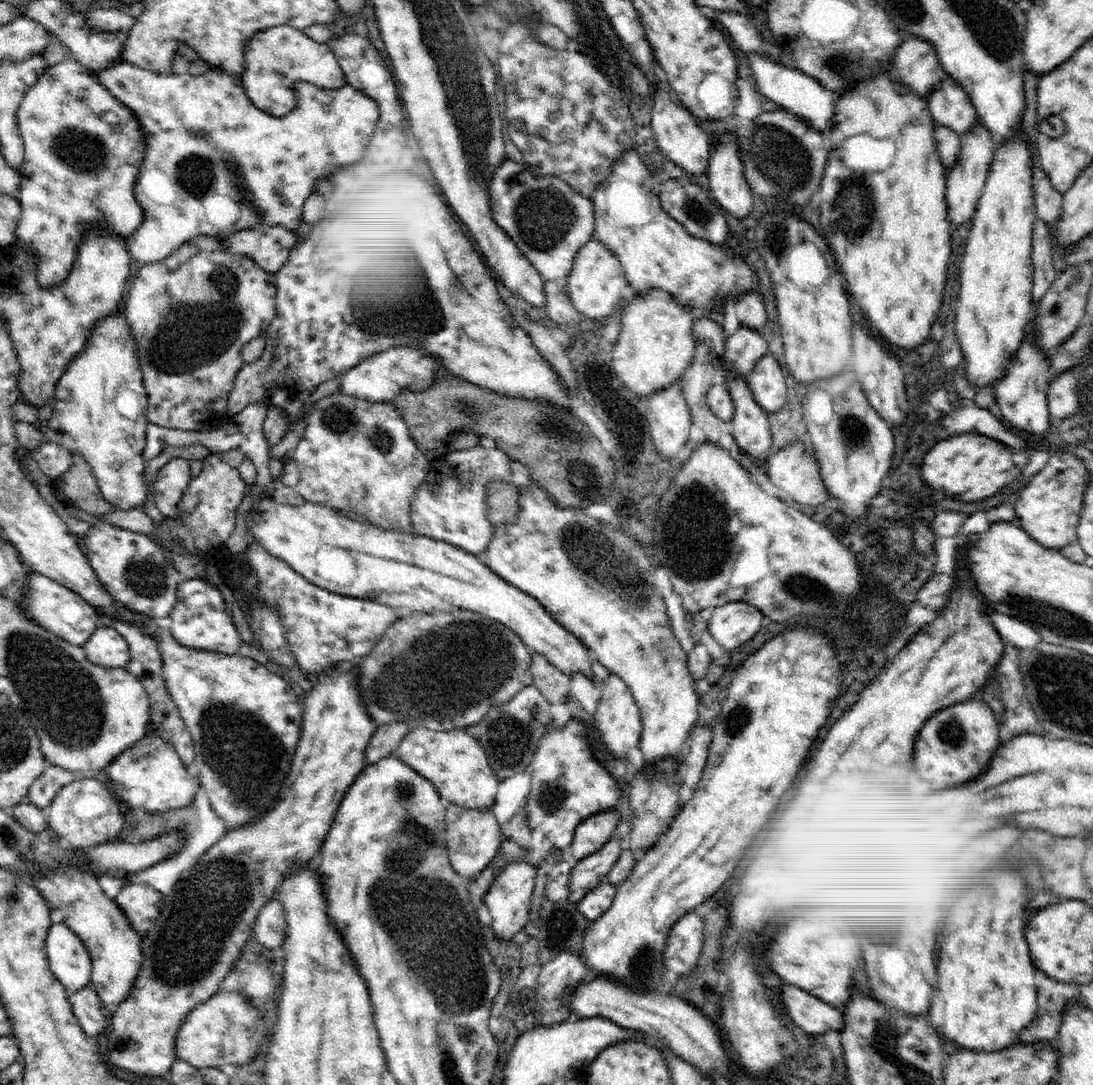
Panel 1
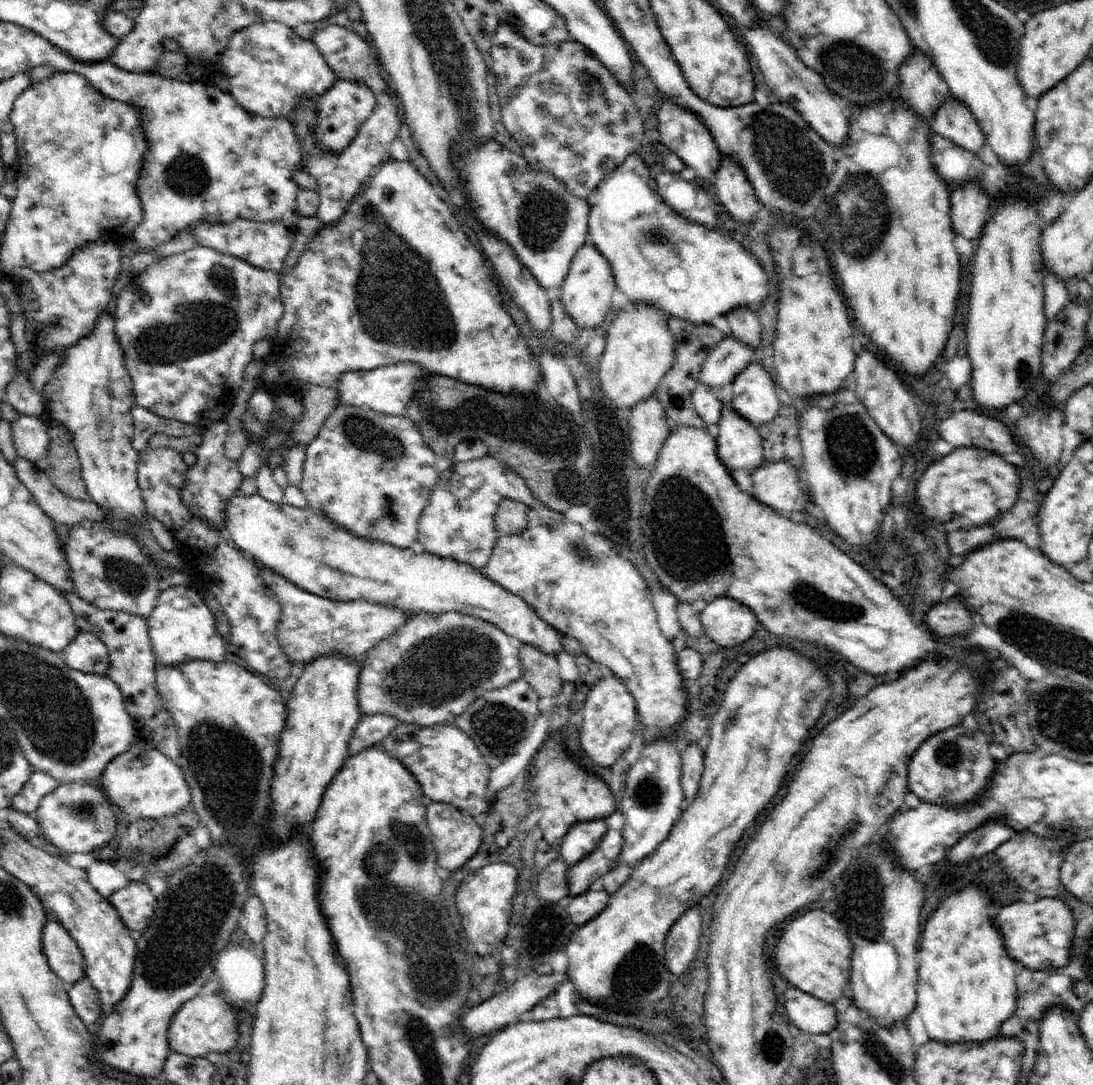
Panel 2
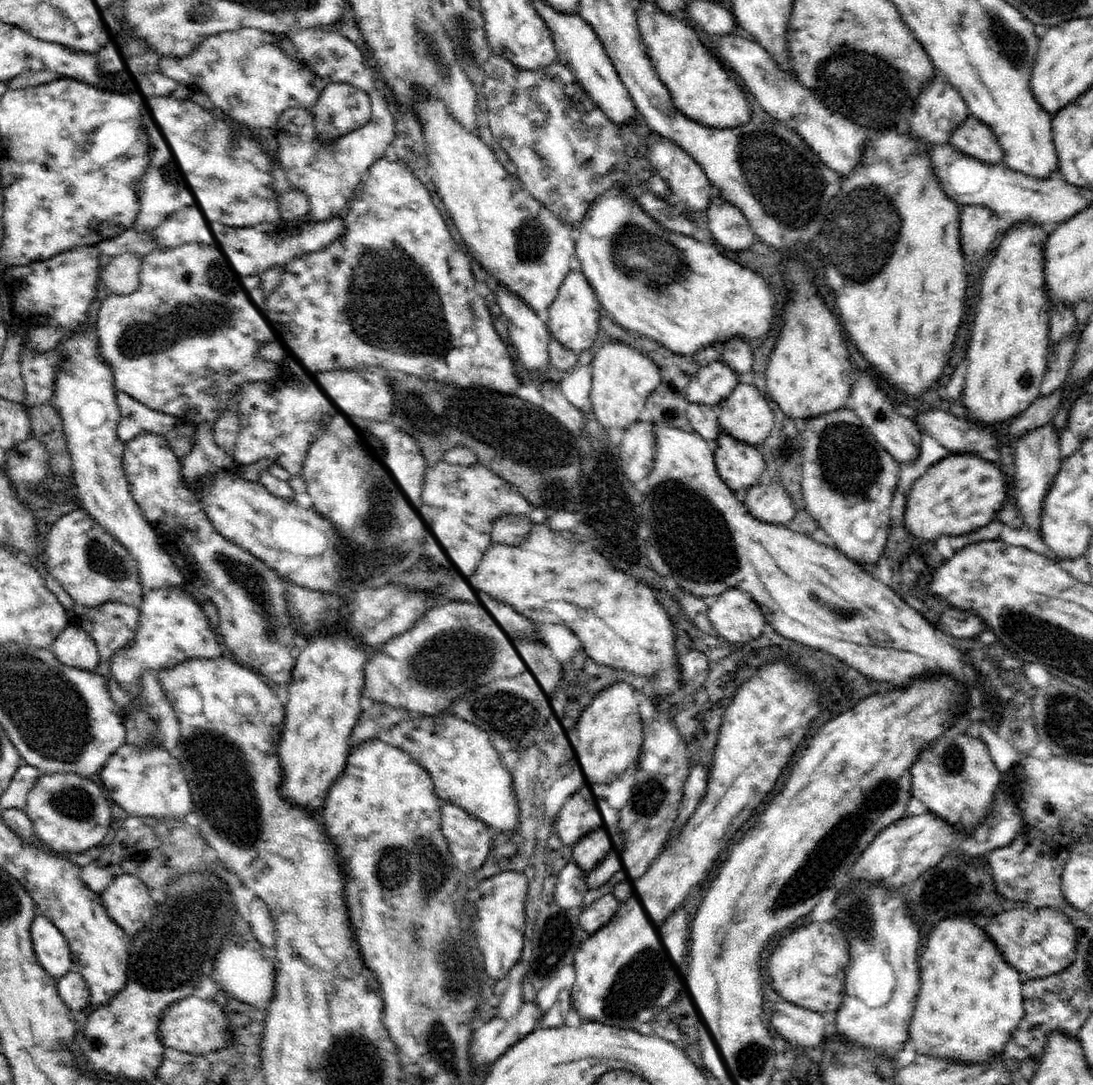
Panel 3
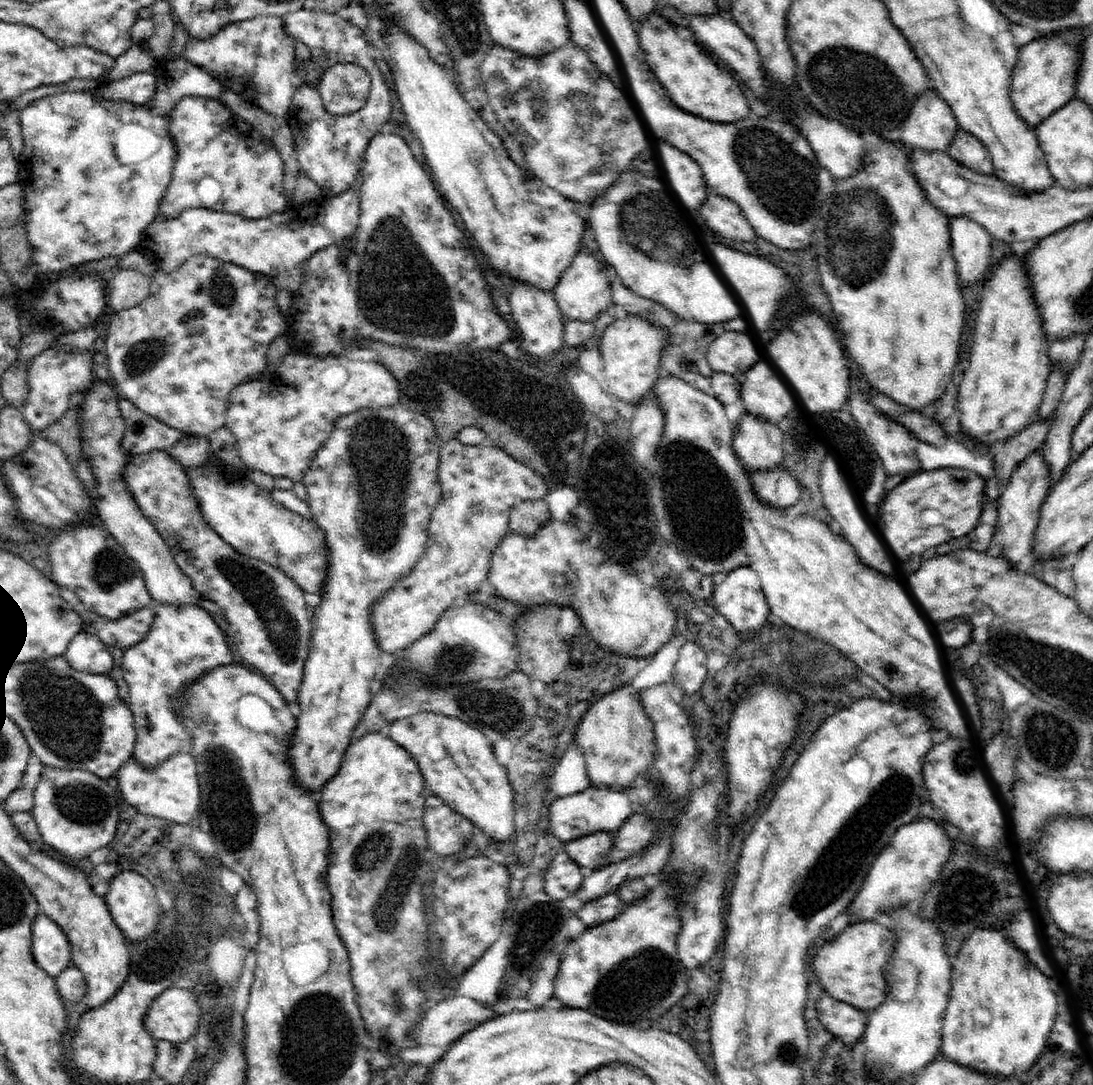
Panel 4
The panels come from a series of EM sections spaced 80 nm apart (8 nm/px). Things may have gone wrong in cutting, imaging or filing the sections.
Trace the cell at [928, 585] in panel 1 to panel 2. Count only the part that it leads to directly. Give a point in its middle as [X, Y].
[952, 618]

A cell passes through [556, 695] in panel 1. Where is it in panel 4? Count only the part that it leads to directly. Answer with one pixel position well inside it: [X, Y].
[542, 655]

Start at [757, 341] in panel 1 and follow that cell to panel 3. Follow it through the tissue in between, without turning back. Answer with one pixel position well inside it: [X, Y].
[716, 381]

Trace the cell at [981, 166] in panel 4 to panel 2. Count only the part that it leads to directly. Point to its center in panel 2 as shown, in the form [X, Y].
[953, 120]

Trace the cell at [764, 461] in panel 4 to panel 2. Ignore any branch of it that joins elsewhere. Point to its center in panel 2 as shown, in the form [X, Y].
[740, 445]

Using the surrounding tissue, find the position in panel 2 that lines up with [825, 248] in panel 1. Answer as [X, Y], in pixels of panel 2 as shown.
[828, 248]

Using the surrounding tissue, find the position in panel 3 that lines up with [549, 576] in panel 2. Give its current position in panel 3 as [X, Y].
[547, 580]

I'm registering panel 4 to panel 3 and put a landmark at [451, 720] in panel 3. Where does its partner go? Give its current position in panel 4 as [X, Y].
[446, 723]

